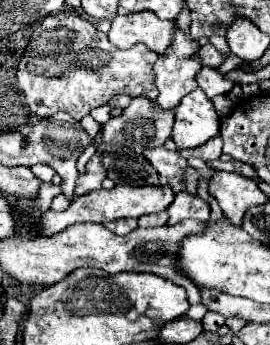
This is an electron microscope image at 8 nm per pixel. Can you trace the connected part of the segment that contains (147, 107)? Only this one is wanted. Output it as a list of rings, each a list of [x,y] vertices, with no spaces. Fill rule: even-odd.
[[[132,97],[130,105],[120,117],[112,117],[102,127],[102,139],[106,143],[120,143],[122,147],[132,147],[134,151],[144,151],[148,147],[160,147],[170,137],[174,125],[174,109],[160,109],[148,97]]]

